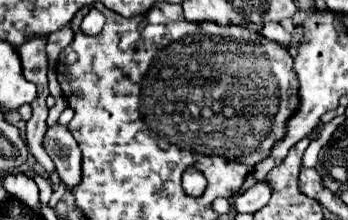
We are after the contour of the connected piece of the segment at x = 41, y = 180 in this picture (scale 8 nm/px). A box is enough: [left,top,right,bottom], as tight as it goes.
[33,175,53,204]

